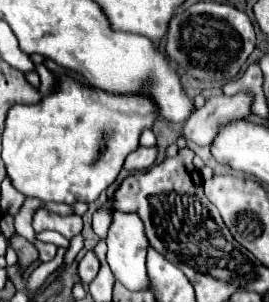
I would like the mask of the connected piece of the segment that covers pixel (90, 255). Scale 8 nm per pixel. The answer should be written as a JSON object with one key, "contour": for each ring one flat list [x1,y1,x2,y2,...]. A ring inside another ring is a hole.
{"contour":[[87,251,85,257,79,261,79,279,81,279,81,285,89,285,93,281,93,275,97,275,97,269,99,269,99,261,97,261,95,253]]}

